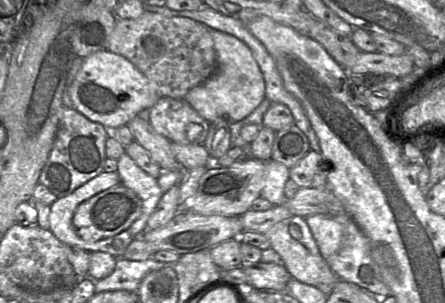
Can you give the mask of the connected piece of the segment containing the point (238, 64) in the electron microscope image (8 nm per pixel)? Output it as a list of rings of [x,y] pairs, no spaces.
[[[209,27],[217,53],[217,71],[203,83],[191,88],[185,95],[185,100],[209,123],[217,119],[226,119],[233,123],[252,113],[265,98],[265,81],[258,63],[249,47],[237,37]]]

